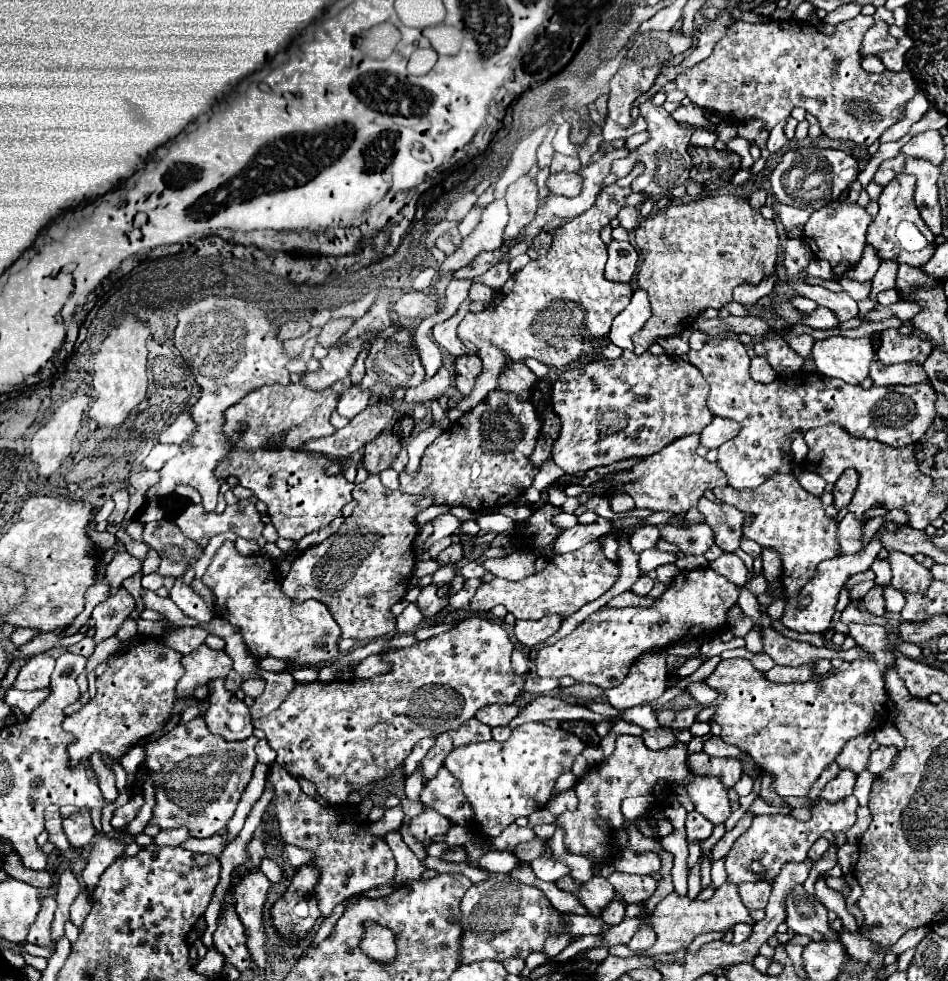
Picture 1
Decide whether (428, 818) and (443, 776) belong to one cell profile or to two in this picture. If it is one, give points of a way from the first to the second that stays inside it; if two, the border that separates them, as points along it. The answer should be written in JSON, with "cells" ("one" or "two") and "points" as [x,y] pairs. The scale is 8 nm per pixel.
{"cells":"two","points":[[423,807],[434,808],[434,810],[437,810],[440,814],[447,816],[453,823]]}

